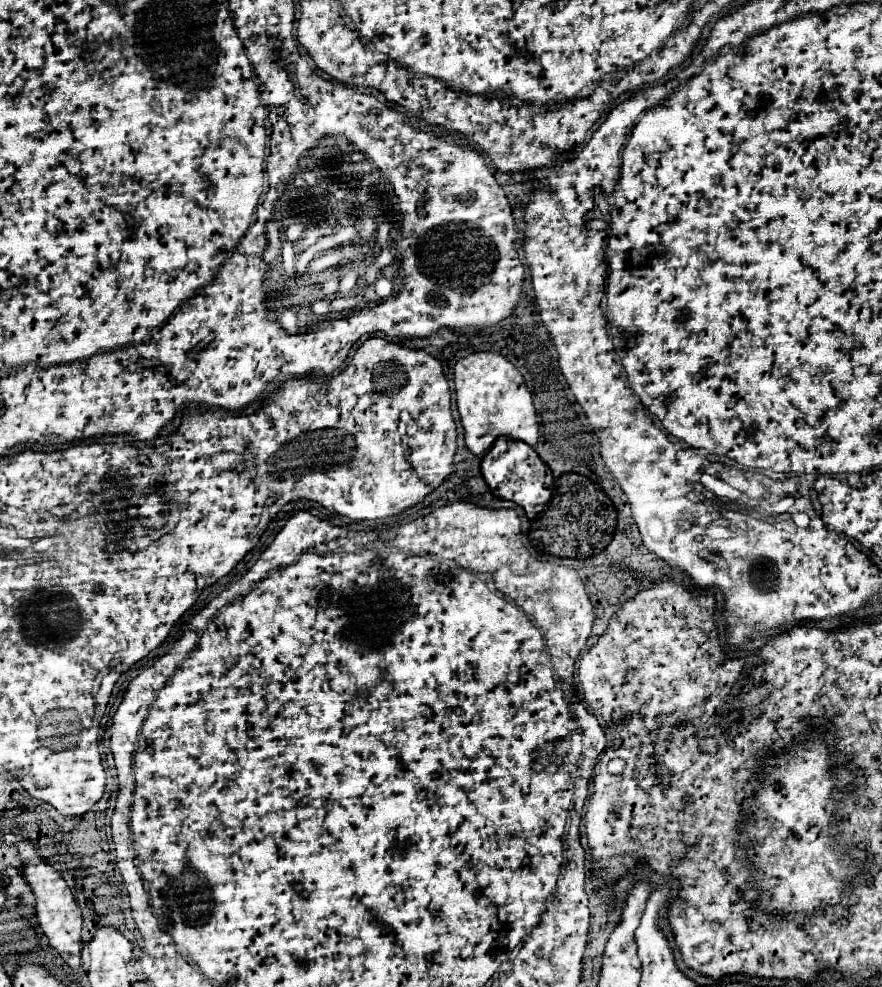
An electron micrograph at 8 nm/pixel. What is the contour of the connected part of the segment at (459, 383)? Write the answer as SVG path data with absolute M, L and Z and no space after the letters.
M474 352L458 360L454 368L454 388L464 440L472 454L482 456L500 436L510 436L534 446L540 438L538 416L522 374L504 356L494 352Z

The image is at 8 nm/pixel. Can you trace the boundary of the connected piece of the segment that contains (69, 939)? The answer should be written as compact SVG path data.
M18 838L16 848L20 852L20 858L26 862L24 878L32 886L32 892L34 892L34 898L36 898L36 918L40 922L42 932L46 934L50 946L54 950L58 950L58 954L64 958L64 962L70 968L82 970L82 958L80 958L80 952L82 952L82 936L80 936L82 912L80 912L76 900L72 896L72 890L68 888L68 884L60 878L60 874L50 864L40 860L38 852L34 850L34 842Z

